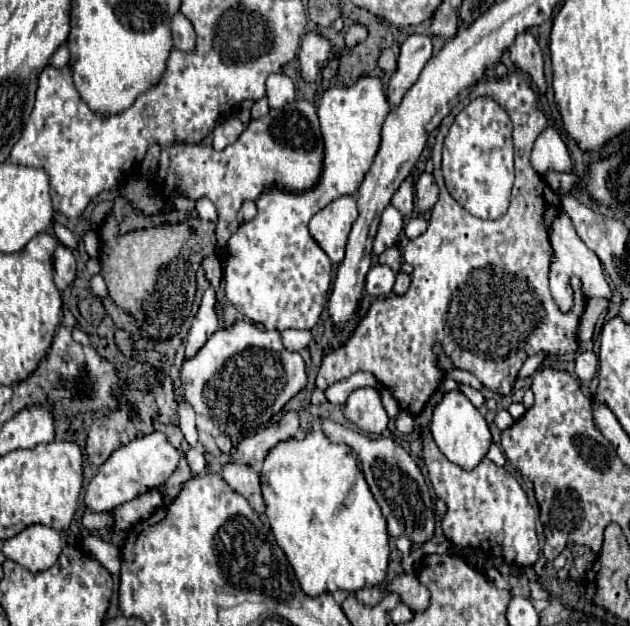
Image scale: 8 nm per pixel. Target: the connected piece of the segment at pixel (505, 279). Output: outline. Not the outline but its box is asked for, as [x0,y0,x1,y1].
[316,73,586,415]

